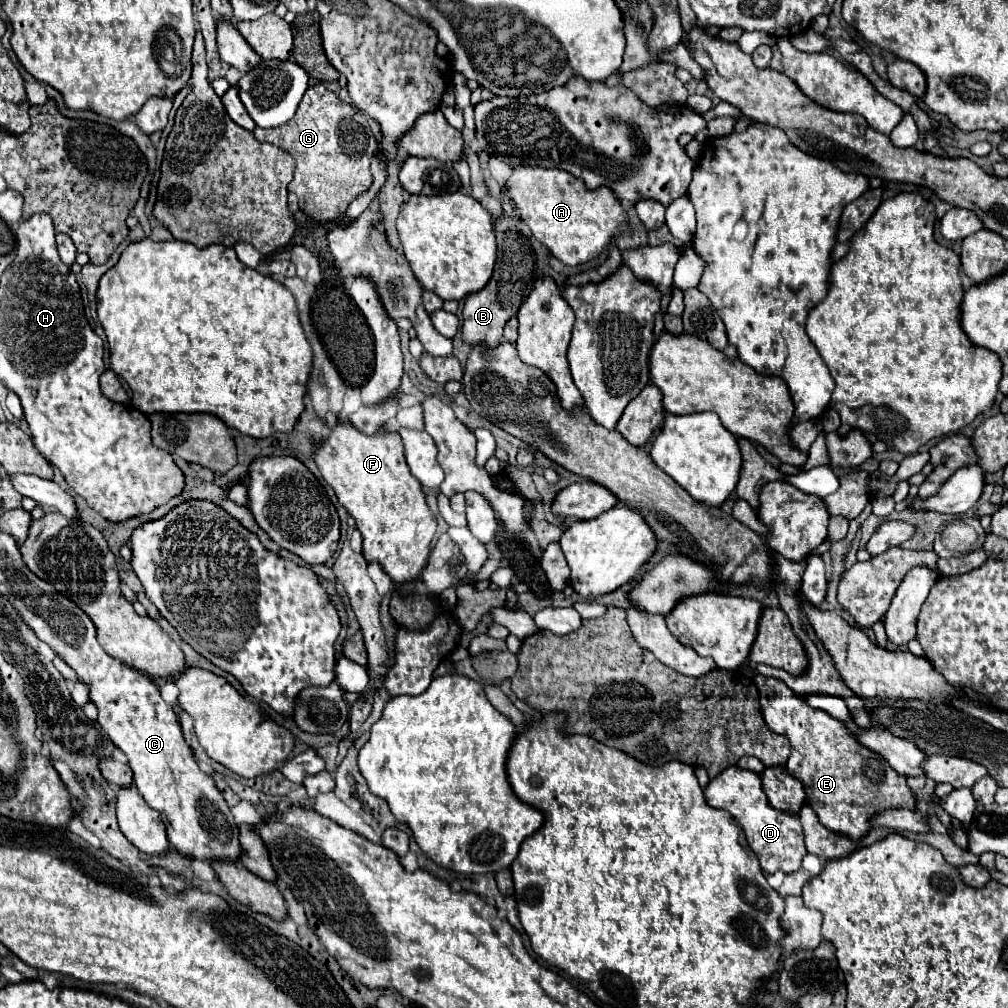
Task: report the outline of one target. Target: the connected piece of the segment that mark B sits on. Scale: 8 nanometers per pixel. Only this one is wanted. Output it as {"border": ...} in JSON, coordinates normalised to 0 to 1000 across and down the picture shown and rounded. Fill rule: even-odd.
{"border":[[[497,211],[497,215],[491,219],[493,261],[491,261],[489,275],[477,289],[467,291],[467,293],[461,295],[457,330],[459,330],[459,336],[465,342],[473,342],[473,340],[479,340],[483,344],[495,342],[503,316],[513,313],[515,303],[523,297],[523,293],[527,291],[529,281],[533,277],[531,251],[527,247],[525,235],[517,233],[517,229],[513,227],[513,221],[515,219],[505,211]]]}

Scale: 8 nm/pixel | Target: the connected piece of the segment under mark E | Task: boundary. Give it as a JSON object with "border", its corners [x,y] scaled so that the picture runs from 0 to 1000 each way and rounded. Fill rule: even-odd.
{"border":[[[749,670],[747,676],[753,684],[755,705],[761,721],[769,727],[779,727],[785,735],[781,765],[797,777],[801,799],[807,801],[813,814],[820,822],[852,832],[864,822],[862,813],[870,805],[882,801],[908,803],[908,791],[900,779],[900,773],[884,763],[872,747],[856,741],[838,717],[826,713],[814,703],[803,701],[799,691],[787,688],[769,672]]]}

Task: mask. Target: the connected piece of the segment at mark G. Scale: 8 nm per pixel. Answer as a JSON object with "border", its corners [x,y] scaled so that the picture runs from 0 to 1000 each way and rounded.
{"border":[[[320,84],[307,86],[299,98],[293,116],[279,128],[257,128],[251,134],[257,140],[269,142],[285,150],[293,158],[291,180],[287,191],[297,195],[299,209],[313,219],[326,219],[346,207],[346,201],[364,189],[370,182],[368,156],[372,136],[362,114],[346,102],[340,102],[330,90]]]}

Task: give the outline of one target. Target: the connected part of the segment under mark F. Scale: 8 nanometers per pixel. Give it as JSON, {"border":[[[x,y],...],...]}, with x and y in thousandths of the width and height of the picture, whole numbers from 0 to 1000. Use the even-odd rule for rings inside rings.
{"border":[[[334,416],[332,422],[324,422],[326,434],[311,439],[311,455],[320,471],[320,475],[332,485],[336,499],[352,513],[354,525],[360,531],[360,551],[364,557],[376,557],[380,566],[398,582],[398,588],[404,590],[410,584],[410,578],[418,572],[420,563],[424,561],[424,553],[428,547],[428,537],[434,525],[434,517],[428,511],[422,489],[418,481],[408,473],[402,451],[400,451],[400,438],[398,432],[392,428],[374,428],[370,432],[358,430],[354,424],[348,422],[346,416]]]}

